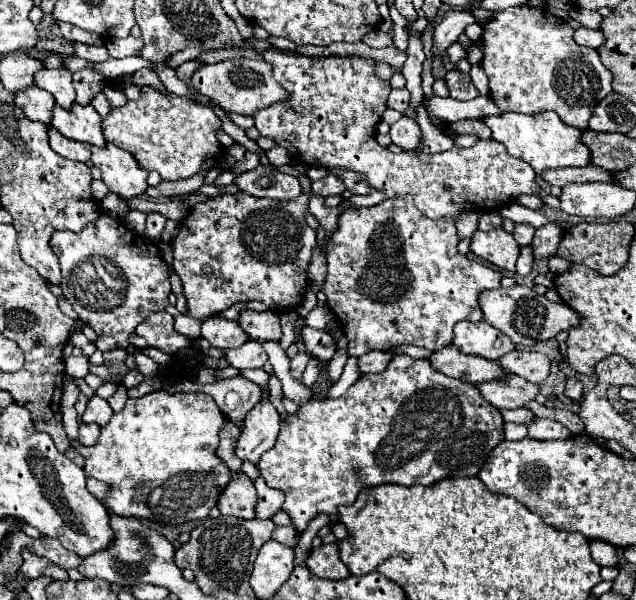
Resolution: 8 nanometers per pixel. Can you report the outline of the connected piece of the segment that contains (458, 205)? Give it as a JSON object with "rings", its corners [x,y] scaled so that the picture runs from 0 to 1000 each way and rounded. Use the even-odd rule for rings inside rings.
{"rings":[[[436,83],[410,87],[414,100],[429,107],[432,133],[454,150],[454,167],[439,170],[429,177],[420,177],[407,183],[401,197],[401,213],[410,220],[410,227],[423,227],[436,237],[436,243],[445,243],[461,270],[476,270],[483,277],[508,277],[508,280],[536,280],[536,283],[561,283],[564,290],[574,290],[574,303],[580,303],[580,313],[602,320],[608,330],[631,330],[646,327],[653,343],[671,360],[671,363],[703,363],[703,360],[722,360],[725,353],[785,353],[797,340],[810,337],[822,323],[841,323],[847,327],[851,313],[841,303],[841,287],[832,273],[819,270],[816,263],[807,263],[797,257],[794,243],[778,233],[753,233],[741,247],[719,247],[712,243],[703,253],[693,257],[668,257],[668,253],[631,253],[618,257],[608,247],[596,243],[590,232],[588,217],[599,203],[599,190],[608,183],[608,160],[615,153],[612,140],[599,137],[586,123],[586,100],[583,97],[561,97],[561,93],[520,93],[508,100],[489,100],[483,93],[451,93]]]}

